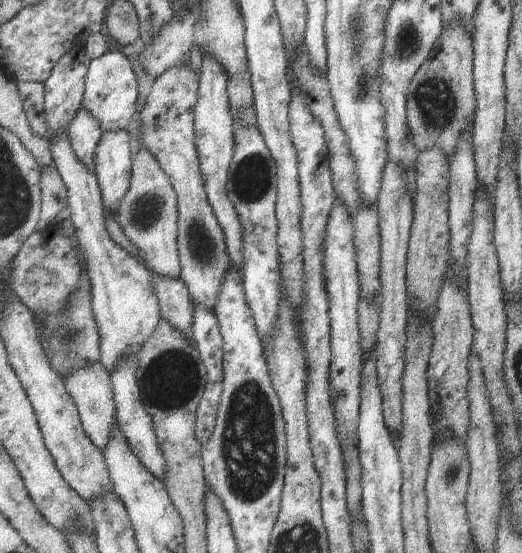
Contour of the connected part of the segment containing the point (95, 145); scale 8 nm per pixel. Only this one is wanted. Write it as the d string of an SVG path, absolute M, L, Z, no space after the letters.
M82 107L76 114L76 119L73 119L67 137L77 158L91 174L96 174L97 151L104 139L104 132L97 119Z

